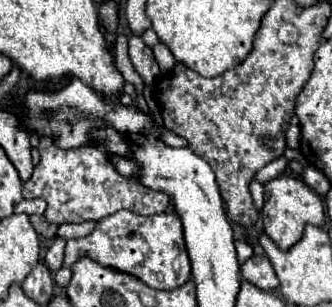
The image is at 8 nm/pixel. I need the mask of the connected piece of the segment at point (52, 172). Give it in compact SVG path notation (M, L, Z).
M90 131L92 139L100 139L100 145L84 145L78 149L58 149L52 139L40 139L40 163L34 167L32 179L24 183L24 199L42 197L48 203L46 219L50 223L82 223L82 221L100 221L120 209L128 209L136 215L158 215L162 213L170 199L160 191L142 187L134 179L122 177L110 163L114 149L128 149L124 139L112 131Z

